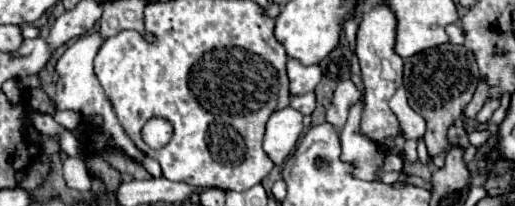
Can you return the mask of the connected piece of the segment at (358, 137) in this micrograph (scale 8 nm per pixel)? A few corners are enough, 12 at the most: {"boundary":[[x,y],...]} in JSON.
{"boundary":[[361,104],[341,130],[343,160],[361,180],[395,182],[377,174],[383,150],[361,132]]}

